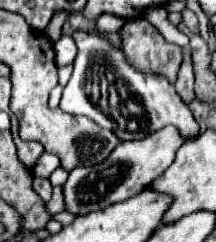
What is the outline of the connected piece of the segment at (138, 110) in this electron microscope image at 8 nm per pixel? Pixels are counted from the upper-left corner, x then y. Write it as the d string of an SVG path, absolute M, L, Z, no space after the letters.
M73 32L71 34L75 44L77 44L77 56L75 56L75 70L71 80L65 86L63 98L61 98L61 110L67 114L83 114L87 118L91 118L93 122L97 122L103 128L113 130L119 140L139 140L167 124L173 124L181 130L181 134L191 140L199 134L199 124L195 122L189 106L183 102L183 98L175 92L173 84L161 76L161 74L143 74L139 70L135 70L127 60L125 54L111 44L103 34L97 32Z

